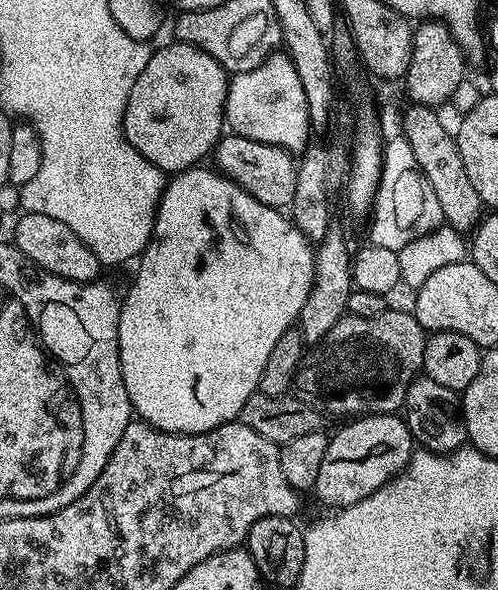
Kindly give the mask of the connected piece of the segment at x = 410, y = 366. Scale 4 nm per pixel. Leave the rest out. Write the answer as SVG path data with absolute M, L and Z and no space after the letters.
M387 308L379 316L370 318L354 314L344 316L304 355L301 369L297 371L296 393L322 415L329 417L330 414L340 420L352 420L366 414L396 414L405 405L407 388L422 373L426 337L427 332L408 309Z

